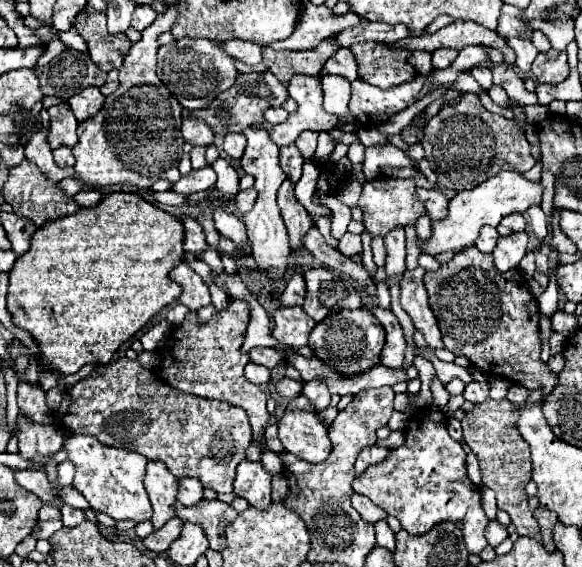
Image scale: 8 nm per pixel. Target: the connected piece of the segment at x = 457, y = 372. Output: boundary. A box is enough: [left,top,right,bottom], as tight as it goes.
[420,348,474,384]

